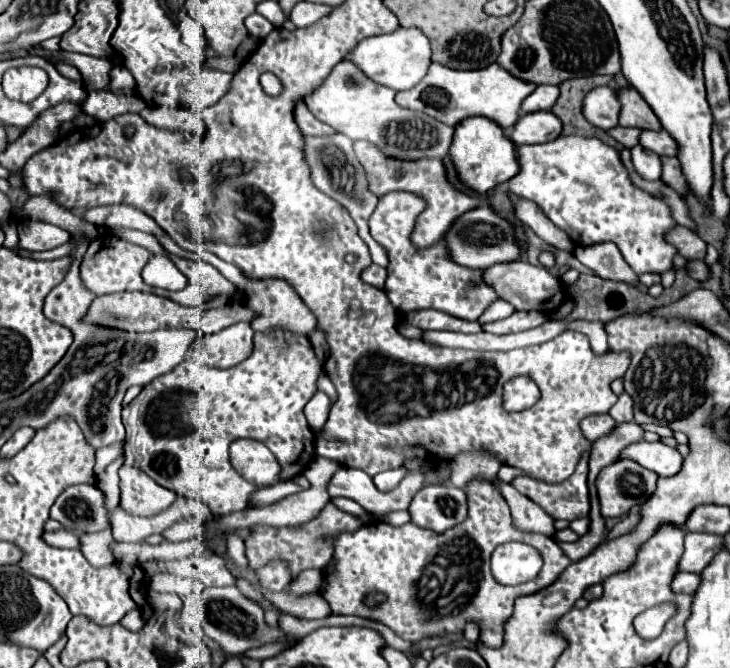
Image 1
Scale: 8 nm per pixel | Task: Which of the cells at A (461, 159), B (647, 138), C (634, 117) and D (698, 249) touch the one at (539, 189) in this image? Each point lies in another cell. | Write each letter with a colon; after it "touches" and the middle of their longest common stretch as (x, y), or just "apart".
A: touches (517, 163)
B: apart
C: apart
D: touches (667, 240)

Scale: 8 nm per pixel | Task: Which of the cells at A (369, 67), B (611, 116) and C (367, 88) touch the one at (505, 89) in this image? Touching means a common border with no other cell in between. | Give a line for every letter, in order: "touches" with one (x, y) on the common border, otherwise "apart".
A: touches (416, 83)
B: apart
C: touches (421, 111)

